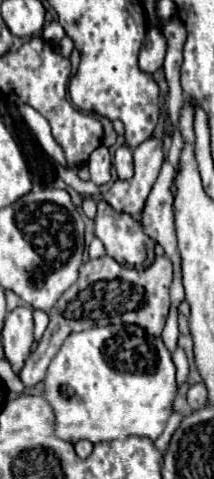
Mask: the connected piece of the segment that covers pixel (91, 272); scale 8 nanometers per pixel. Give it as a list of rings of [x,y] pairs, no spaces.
[[[167,254],[155,256],[153,264],[143,270],[119,266],[109,256],[101,256],[97,260],[81,264],[77,282],[67,292],[63,292],[63,296],[51,308],[49,326],[19,374],[23,384],[35,386],[45,378],[47,366],[55,358],[57,348],[61,348],[61,344],[73,330],[87,330],[95,326],[109,326],[113,322],[123,322],[123,324],[139,324],[143,330],[151,332],[151,336],[161,336],[171,306],[169,300],[171,280],[173,280],[173,264]]]

